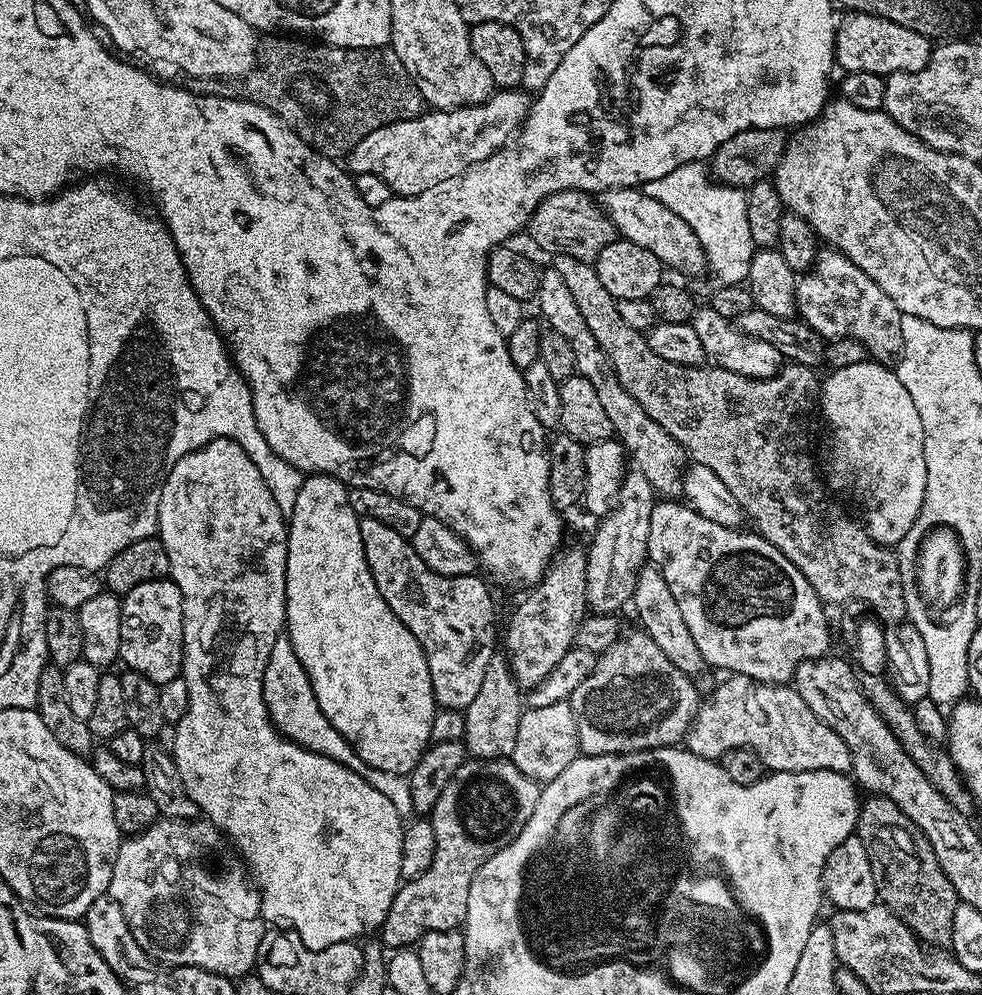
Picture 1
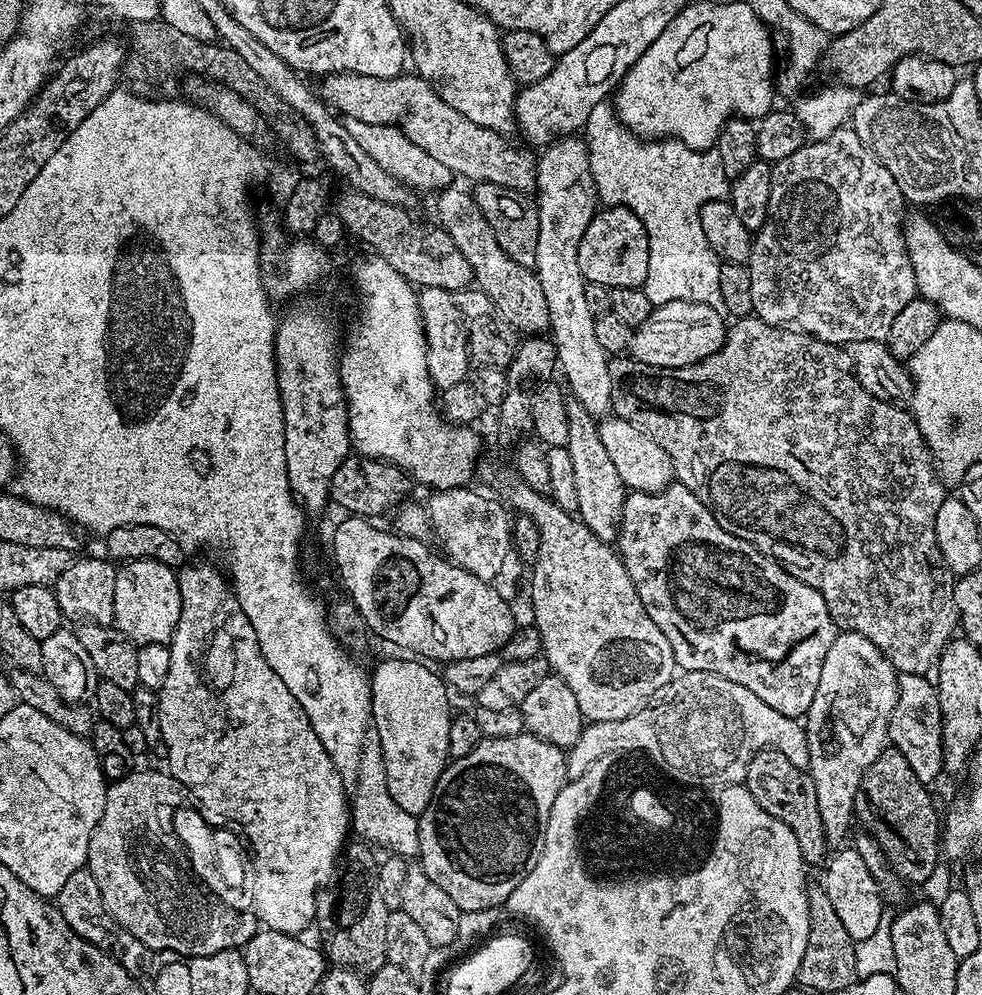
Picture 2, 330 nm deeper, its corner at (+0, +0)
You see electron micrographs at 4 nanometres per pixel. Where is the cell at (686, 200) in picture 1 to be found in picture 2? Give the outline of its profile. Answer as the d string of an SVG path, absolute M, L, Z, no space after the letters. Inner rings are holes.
M602 104L590 110L590 118L584 123L582 132L587 138L588 157L599 203L628 208L638 214L638 218L642 218L642 226L646 226L650 242L650 267L646 269L646 282L643 286L646 298L650 298L654 306L681 300L705 304L717 310L723 309L722 286L718 286L722 261L710 242L706 242L706 234L702 234L700 221L700 208L703 204L725 199L729 195L730 177L726 170L722 170L722 158L714 150L692 148L682 141L640 146L632 136L616 127L612 116Z

